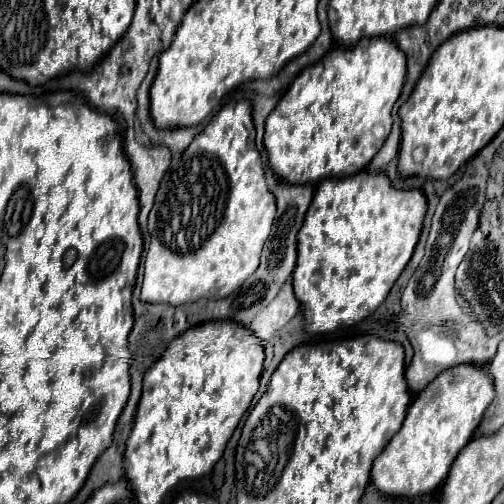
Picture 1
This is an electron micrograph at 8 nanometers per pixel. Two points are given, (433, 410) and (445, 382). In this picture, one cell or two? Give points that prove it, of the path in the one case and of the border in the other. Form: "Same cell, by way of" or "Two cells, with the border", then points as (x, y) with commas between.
Same cell, by way of (437, 396)

